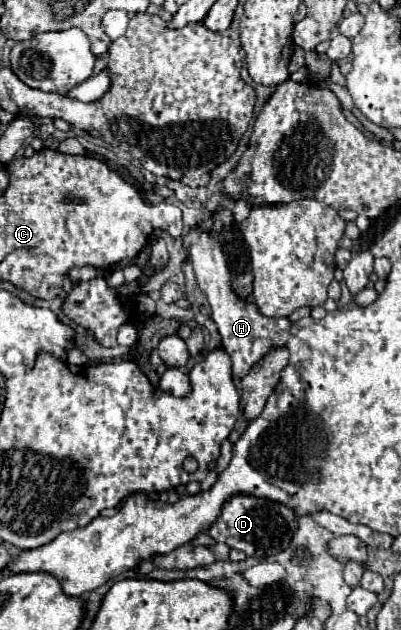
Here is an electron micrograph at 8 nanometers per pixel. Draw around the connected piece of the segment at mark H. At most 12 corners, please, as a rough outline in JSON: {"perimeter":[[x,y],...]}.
{"perimeter":[[219,209],[189,231],[197,285],[243,379],[289,341],[287,317],[265,317],[231,289],[217,235],[233,225]]}

